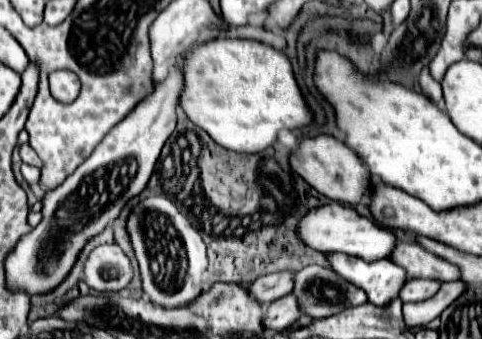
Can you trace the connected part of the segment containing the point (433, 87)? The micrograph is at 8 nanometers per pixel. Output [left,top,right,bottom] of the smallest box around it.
[418,67,444,107]

